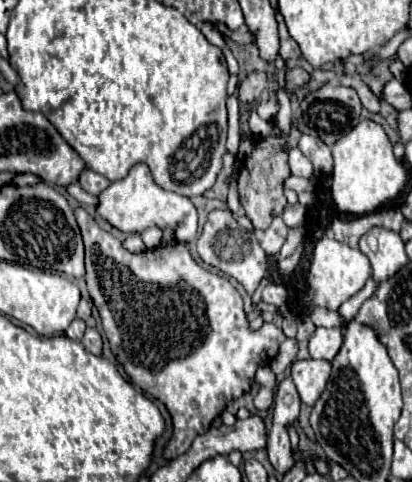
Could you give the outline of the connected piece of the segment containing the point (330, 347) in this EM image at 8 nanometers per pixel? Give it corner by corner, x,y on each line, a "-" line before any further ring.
316,328
308,340
308,350
314,360
332,362
338,350
342,348
342,330
340,328

